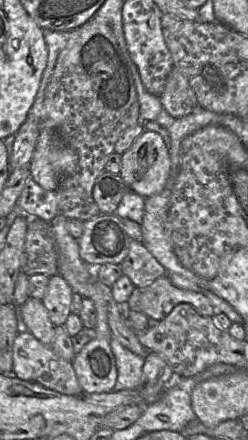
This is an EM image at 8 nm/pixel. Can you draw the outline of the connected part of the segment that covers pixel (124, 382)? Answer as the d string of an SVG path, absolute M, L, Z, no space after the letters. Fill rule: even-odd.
M117 339L111 340L116 359L118 377L113 391L137 389L141 384L145 359L125 348Z

